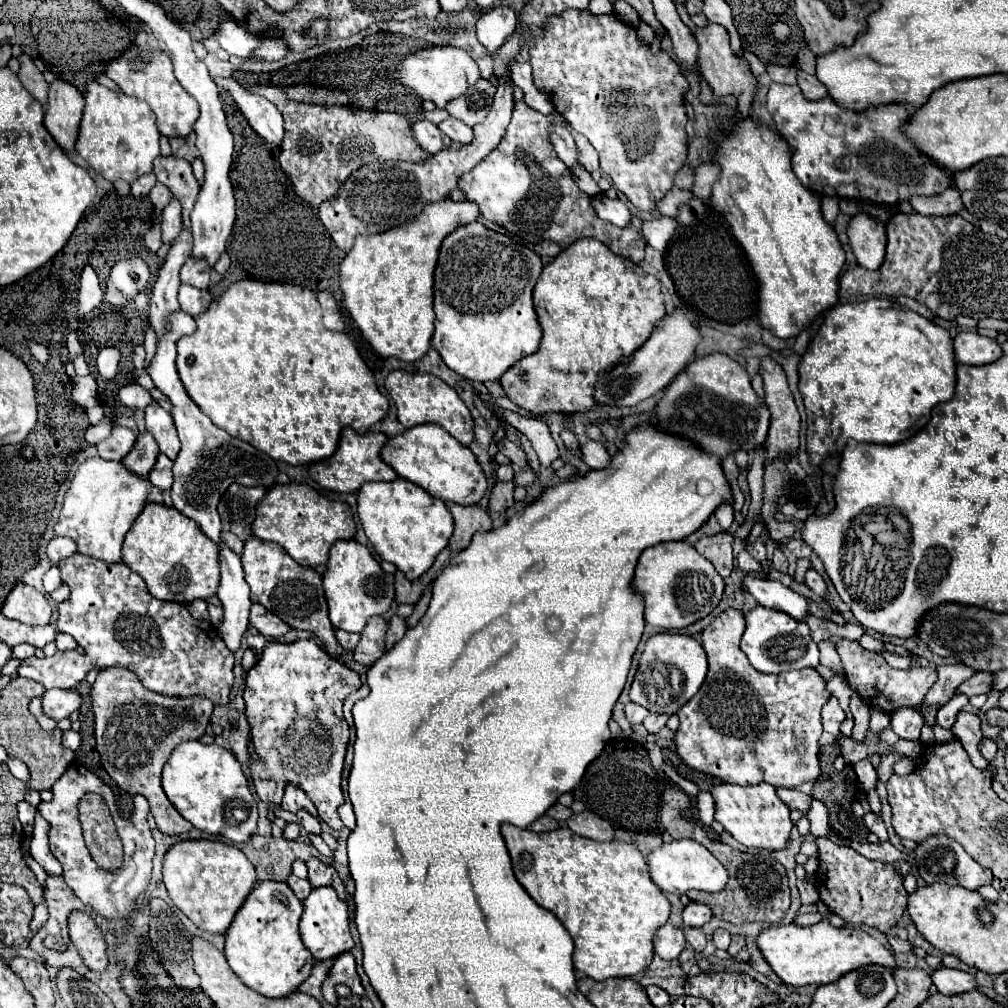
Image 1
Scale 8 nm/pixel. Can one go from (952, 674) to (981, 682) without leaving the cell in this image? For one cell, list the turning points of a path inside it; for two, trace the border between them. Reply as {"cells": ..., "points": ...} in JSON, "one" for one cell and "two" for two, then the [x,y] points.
{"cells":"two","points":[[956,694],[956,691],[960,688],[960,685],[964,681],[967,681],[970,677],[972,677],[972,675],[975,675],[975,672]]}

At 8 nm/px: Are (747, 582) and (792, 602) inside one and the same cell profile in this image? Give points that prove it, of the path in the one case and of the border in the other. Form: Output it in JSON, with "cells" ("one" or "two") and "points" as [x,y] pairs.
{"cells":"one","points":[[769,588]]}

